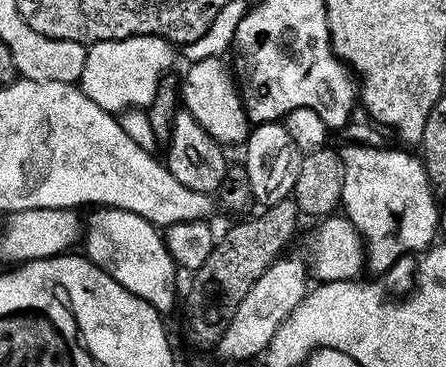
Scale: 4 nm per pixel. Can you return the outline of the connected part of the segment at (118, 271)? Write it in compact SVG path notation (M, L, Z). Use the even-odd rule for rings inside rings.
M97 207L90 213L93 214L85 225L84 256L104 267L120 285L127 287L127 291L151 303L158 313L168 314L168 309L173 305L178 270L165 245L162 230L126 209Z

